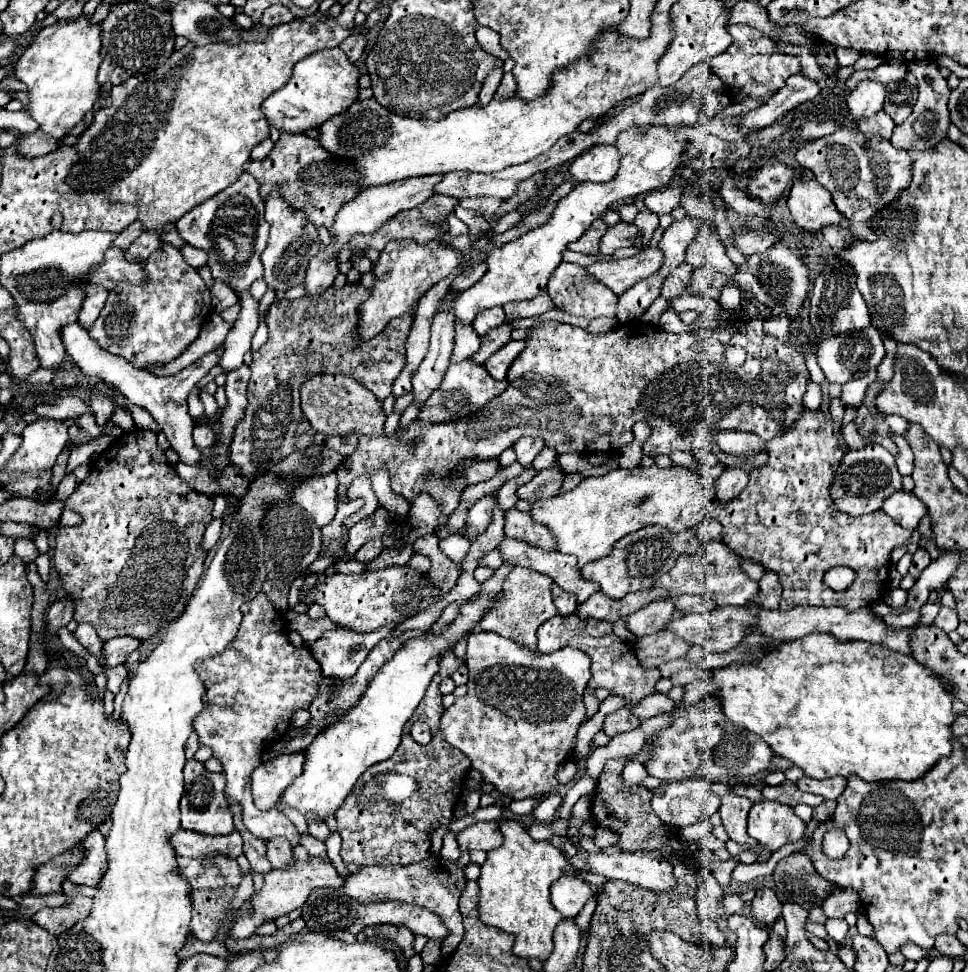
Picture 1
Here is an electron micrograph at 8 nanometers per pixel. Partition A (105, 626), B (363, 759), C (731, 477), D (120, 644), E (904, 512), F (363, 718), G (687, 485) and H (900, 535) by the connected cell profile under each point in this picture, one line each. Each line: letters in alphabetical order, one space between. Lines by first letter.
A
B F
C
D
E
G
H

